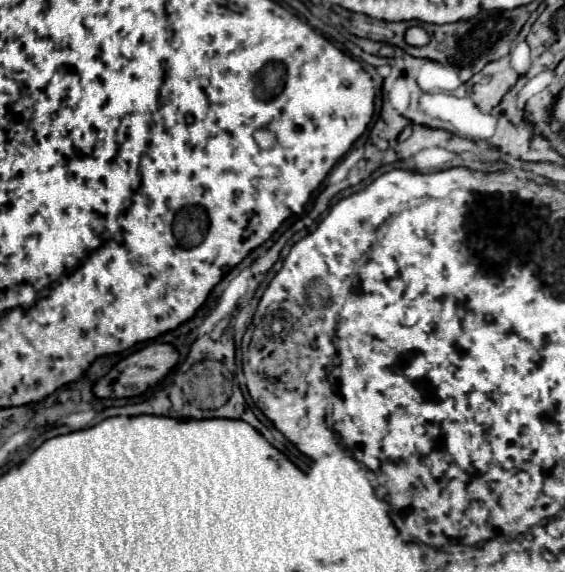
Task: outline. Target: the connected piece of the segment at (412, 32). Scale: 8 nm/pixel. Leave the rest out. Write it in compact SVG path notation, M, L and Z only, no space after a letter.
M415 25L405 33L405 41L407 41L407 45L423 47L423 45L427 45L427 41L431 41L431 37L427 37L427 31L423 27Z

